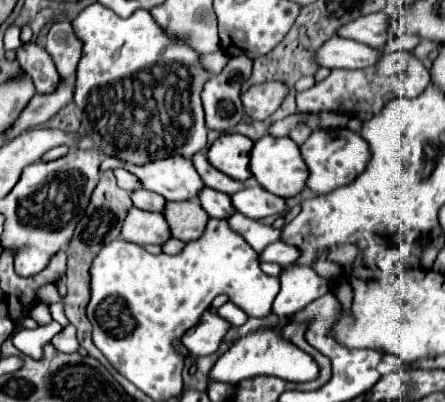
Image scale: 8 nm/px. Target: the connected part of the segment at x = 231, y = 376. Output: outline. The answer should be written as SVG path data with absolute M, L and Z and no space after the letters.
M256 329L244 337L240 337L224 355L218 357L214 367L208 373L210 381L236 385L242 379L254 375L276 375L286 381L312 381L318 377L318 365L310 355L298 349L294 343L282 337L282 329Z

